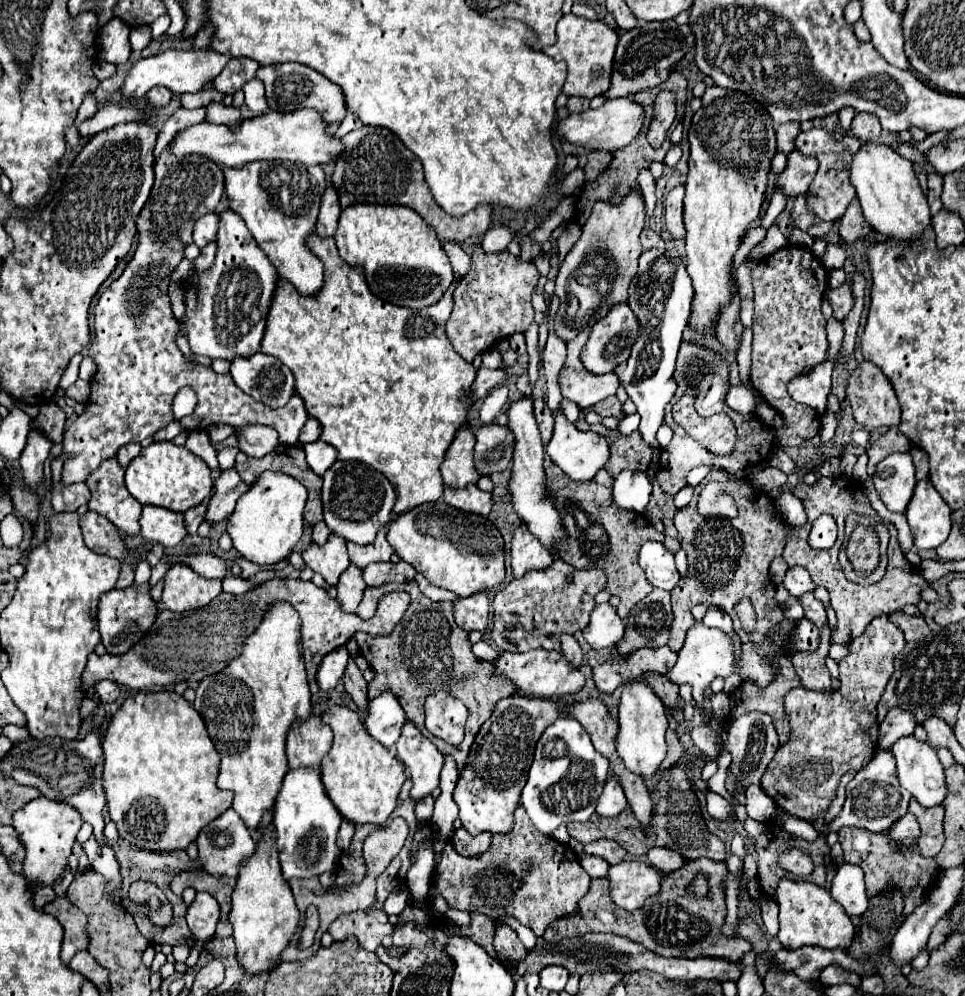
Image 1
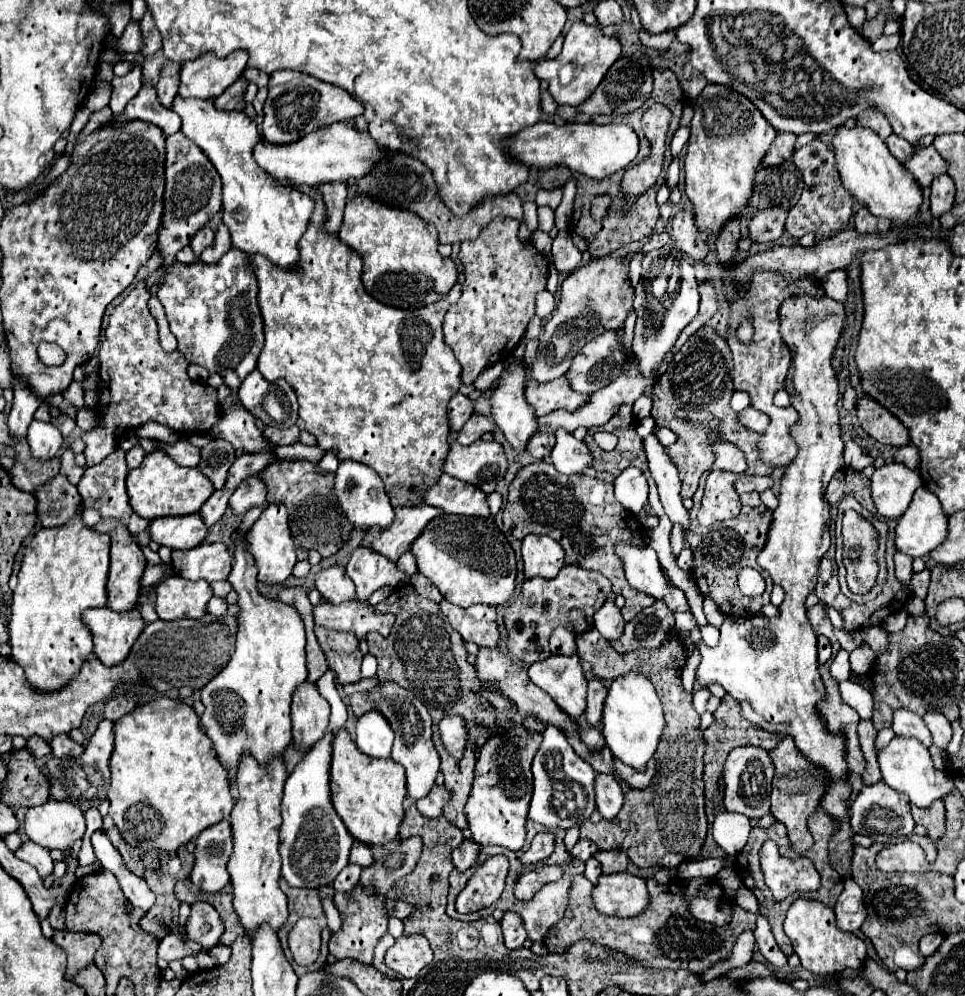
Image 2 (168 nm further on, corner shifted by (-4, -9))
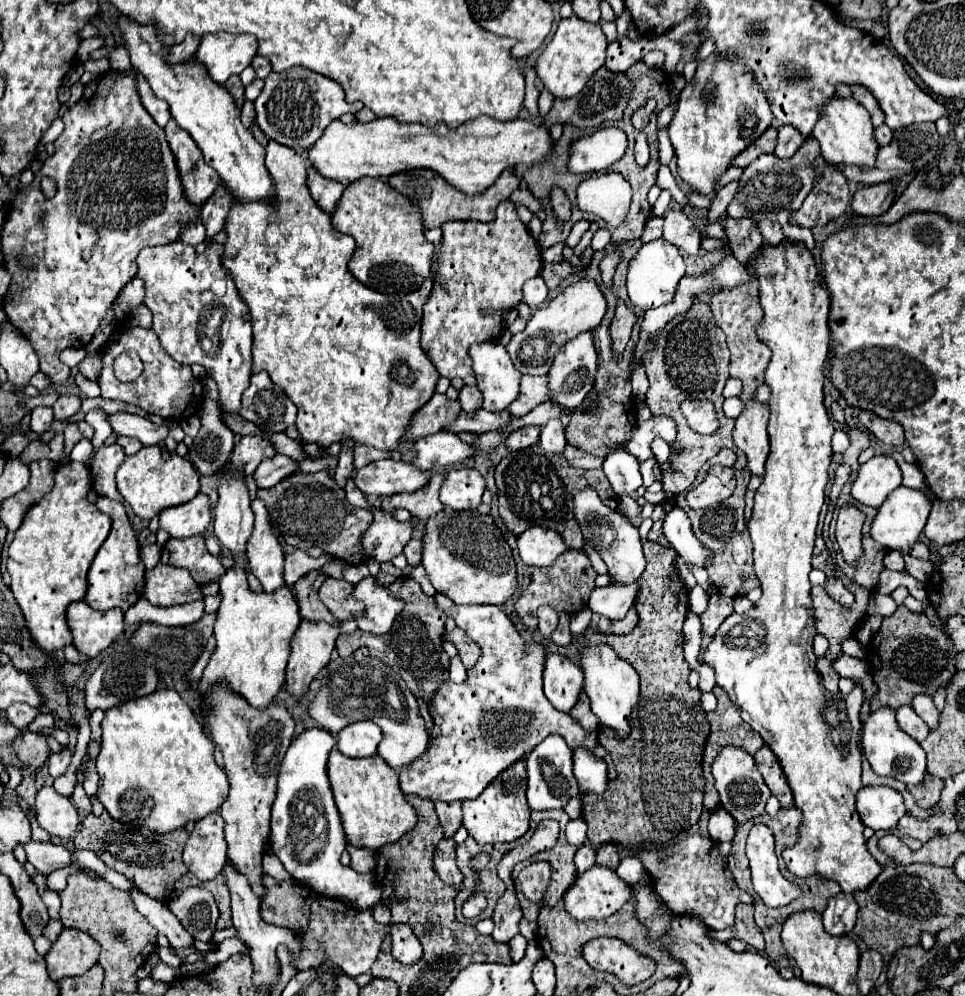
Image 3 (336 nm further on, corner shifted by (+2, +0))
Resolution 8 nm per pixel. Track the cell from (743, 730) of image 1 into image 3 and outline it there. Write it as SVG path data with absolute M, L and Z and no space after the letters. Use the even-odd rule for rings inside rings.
M732 744L724 746L724 750L720 750L720 754L716 756L712 764L712 776L716 780L716 790L720 794L722 806L734 816L738 824L764 812L766 800L770 798L770 790L764 784L762 774L758 772L752 754L746 754L746 750L740 750L738 746L732 746Z

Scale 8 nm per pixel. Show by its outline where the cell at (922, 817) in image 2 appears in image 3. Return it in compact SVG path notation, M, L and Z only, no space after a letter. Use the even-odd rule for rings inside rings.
M928 774L926 780L920 784L920 786L910 786L910 794L914 796L916 804L918 806L924 806L924 808L934 808L934 804L940 800L940 792L944 788L944 780Z

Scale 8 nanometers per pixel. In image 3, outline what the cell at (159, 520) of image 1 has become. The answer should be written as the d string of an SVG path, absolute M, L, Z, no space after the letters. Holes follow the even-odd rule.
M198 494L190 502L162 510L158 518L160 528L166 530L172 538L204 534L204 530L210 524L210 504L204 494Z

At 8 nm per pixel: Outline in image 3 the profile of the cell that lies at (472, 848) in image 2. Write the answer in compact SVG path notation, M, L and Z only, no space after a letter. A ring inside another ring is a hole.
M444 838L436 846L434 868L444 882L448 882L448 884L460 884L462 882L462 874L456 866L456 842L454 842L454 838Z

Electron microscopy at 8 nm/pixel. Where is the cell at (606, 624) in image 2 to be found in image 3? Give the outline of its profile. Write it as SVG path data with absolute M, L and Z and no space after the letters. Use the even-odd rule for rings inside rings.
M608 584L602 588L594 588L588 600L588 608L594 614L600 614L610 620L622 620L628 608L634 604L638 592L638 584Z

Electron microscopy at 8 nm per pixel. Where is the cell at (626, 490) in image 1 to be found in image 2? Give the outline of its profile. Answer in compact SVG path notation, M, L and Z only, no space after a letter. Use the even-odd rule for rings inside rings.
M626 467L614 479L614 491L616 491L616 499L620 501L620 505L630 513L638 513L648 501L646 477L636 467Z

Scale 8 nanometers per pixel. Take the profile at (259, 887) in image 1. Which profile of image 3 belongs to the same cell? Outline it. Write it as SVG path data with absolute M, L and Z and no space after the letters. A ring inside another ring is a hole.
M226 684L210 688L208 706L210 710L206 720L214 742L224 754L224 770L230 782L230 794L220 806L220 816L224 818L224 836L228 842L228 860L242 876L246 876L252 892L258 898L264 898L262 858L266 854L270 836L270 808L276 800L278 768L294 736L294 720L278 702L264 710L252 708L244 698L228 690Z

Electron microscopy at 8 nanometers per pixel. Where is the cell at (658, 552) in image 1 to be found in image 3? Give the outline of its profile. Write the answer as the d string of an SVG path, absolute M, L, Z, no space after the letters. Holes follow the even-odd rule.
M582 490L574 494L574 514L582 528L586 544L600 554L600 558L606 562L610 570L610 576L624 584L636 582L642 576L644 566L646 566L638 528L632 526L628 518L624 518L622 514L612 512L608 506L604 506L594 490Z

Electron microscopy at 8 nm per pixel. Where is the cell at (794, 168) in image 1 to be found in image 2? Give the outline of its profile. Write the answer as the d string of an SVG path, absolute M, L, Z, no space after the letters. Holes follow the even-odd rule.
M766 209L758 211L748 221L748 237L754 243L776 241L784 233L784 221L788 211L784 209Z

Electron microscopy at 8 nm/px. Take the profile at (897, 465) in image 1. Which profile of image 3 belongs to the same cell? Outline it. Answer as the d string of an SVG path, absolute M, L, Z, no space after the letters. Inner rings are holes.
M874 456L860 466L858 478L852 484L852 496L864 504L880 508L884 498L902 484L902 470L890 456Z

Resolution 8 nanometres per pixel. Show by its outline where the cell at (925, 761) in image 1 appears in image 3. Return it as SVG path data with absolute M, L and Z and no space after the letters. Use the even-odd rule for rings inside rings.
M882 708L882 710L870 712L868 720L862 724L862 748L876 774L892 776L892 778L904 782L906 786L918 786L918 782L924 782L926 754L914 738L910 738L904 730L900 730L898 722L894 720L892 708Z

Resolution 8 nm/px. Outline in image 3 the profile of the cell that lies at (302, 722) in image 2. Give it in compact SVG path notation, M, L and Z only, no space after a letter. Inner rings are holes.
M302 620L292 640L292 654L286 668L286 692L302 698L308 694L310 682L330 662L334 642L340 634L340 626L326 622Z

